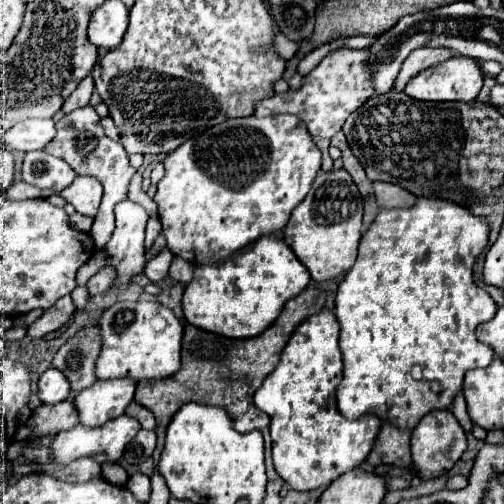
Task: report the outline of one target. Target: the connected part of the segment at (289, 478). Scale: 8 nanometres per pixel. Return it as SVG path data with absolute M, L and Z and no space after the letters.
M320 311L308 317L296 327L288 345L280 355L276 369L264 379L262 387L254 393L254 403L260 411L270 415L272 433L272 459L276 473L296 491L312 491L318 487L328 487L342 473L358 467L372 451L374 439L378 437L382 421L374 415L362 415L354 421L346 419L336 409L336 385L342 379L342 355L338 347L340 325L330 311Z

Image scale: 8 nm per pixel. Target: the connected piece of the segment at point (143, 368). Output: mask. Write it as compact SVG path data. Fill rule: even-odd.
M120 301L104 311L100 319L100 335L102 335L102 351L96 361L98 379L114 379L114 377L132 377L136 381L142 379L164 379L174 375L180 369L180 345L184 325L176 315L158 301Z

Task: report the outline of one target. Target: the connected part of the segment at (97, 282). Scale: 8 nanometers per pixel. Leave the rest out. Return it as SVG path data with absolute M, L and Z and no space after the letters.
M102 267L102 269L86 283L86 287L88 287L90 295L98 295L98 293L108 291L108 289L114 285L116 277L118 277L118 275L116 275L116 269L114 269L114 267Z

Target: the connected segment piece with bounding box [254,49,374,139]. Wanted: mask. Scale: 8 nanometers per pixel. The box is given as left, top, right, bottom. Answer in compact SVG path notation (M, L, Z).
M340 49L328 55L314 71L310 71L302 79L302 87L298 91L290 89L286 93L274 95L272 99L264 99L256 103L258 107L254 115L268 117L278 113L294 113L306 123L314 139L332 139L342 129L348 115L356 111L372 95L374 95L374 89L370 81L370 71L366 69L366 49L362 51Z

